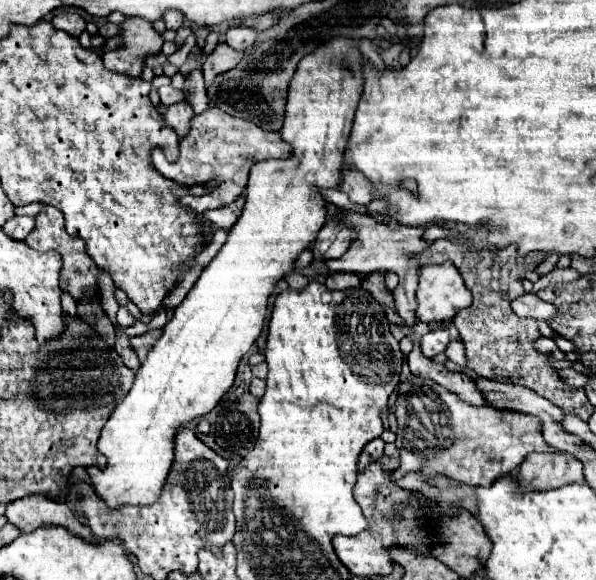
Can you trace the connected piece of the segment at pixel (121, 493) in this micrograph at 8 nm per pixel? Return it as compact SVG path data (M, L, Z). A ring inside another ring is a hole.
M340 36L332 38L324 46L318 46L298 62L296 74L290 80L286 120L280 130L284 142L292 144L294 156L288 160L264 160L252 166L242 216L230 228L228 240L216 258L202 270L198 282L186 294L182 304L174 308L162 338L148 352L146 362L140 366L132 390L116 406L102 430L98 450L108 458L108 466L104 470L90 466L88 476L96 496L100 496L110 510L120 506L150 506L160 498L168 472L174 464L174 438L178 428L198 416L208 414L232 388L242 356L252 348L262 332L268 296L274 292L278 280L282 280L294 268L300 252L310 248L320 228L326 224L326 200L320 194L320 188L338 188L342 182L342 158L364 88L362 58L364 56L352 38Z

